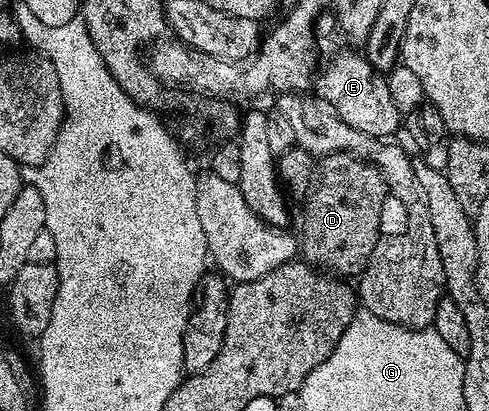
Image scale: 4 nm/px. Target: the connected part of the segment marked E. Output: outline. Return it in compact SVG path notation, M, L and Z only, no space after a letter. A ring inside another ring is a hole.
M347 50L340 56L335 56L318 73L317 88L318 95L327 101L335 109L337 115L345 122L365 134L380 138L391 138L395 131L400 131L401 114L397 106L393 106L393 97L389 95L389 86L384 73L374 68L366 55L357 53L355 50ZM323 72L323 73L322 73Z

